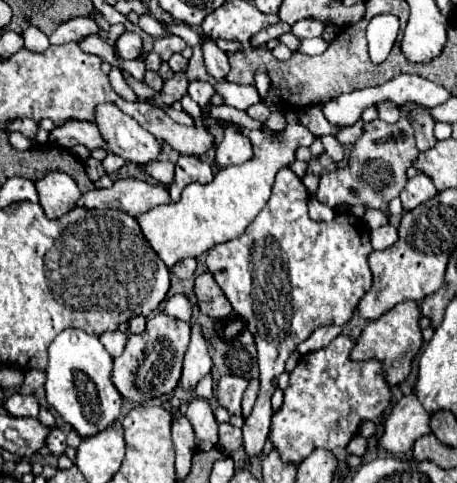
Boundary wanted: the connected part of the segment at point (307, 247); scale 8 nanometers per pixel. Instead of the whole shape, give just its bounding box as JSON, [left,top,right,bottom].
[207,167,373,457]

